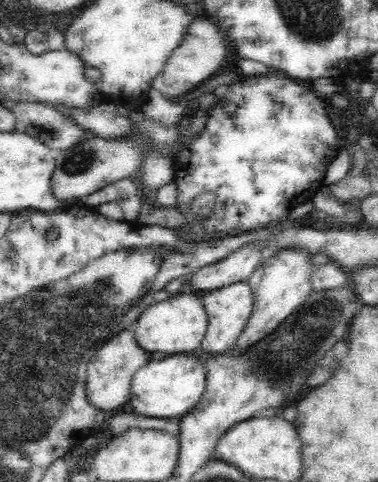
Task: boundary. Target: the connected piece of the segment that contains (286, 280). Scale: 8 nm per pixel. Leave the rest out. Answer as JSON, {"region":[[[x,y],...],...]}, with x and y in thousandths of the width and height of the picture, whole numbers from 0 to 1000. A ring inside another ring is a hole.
{"region":[[[754,515],[690,539],[685,554],[664,566],[651,583],[669,602],[667,654],[659,656],[653,676],[632,695],[622,720],[608,724],[611,728],[624,728],[624,732],[659,728],[664,716],[685,712],[701,695],[717,695],[759,662],[759,656],[772,654],[796,637],[825,606],[817,575],[833,562],[836,550],[817,539],[823,533],[825,529],[812,519]]]}

